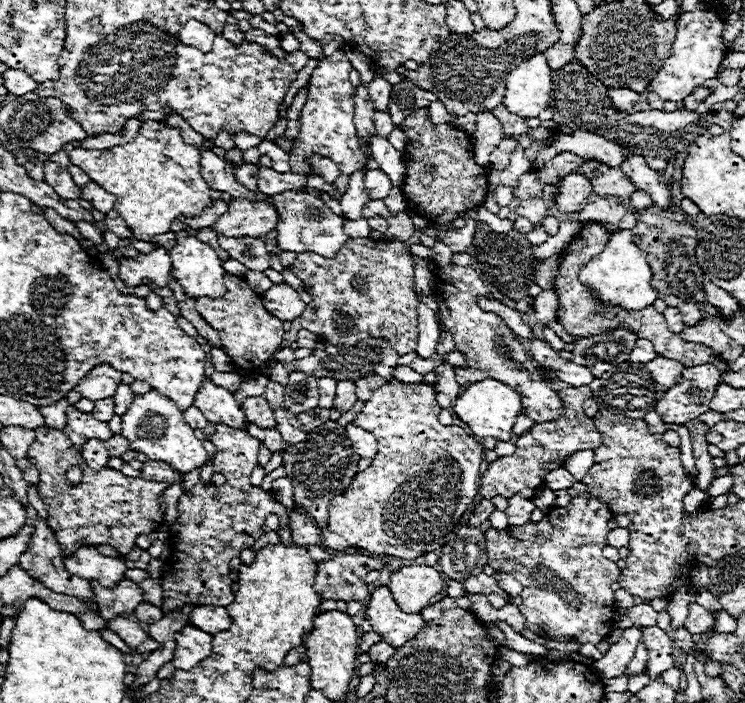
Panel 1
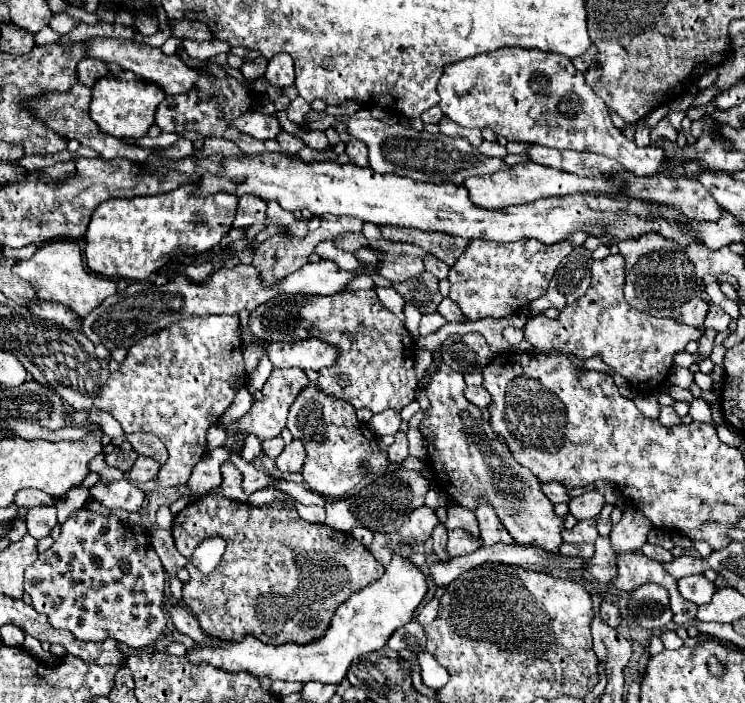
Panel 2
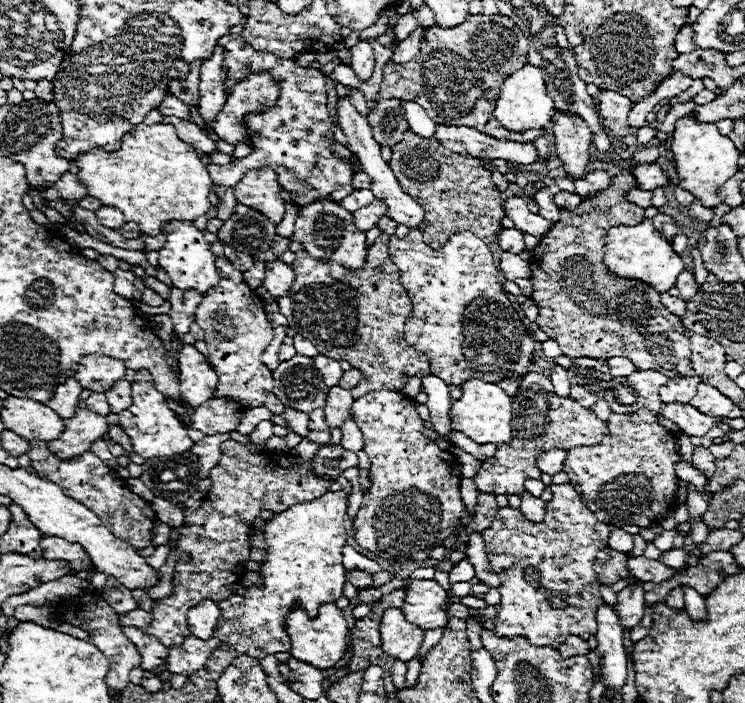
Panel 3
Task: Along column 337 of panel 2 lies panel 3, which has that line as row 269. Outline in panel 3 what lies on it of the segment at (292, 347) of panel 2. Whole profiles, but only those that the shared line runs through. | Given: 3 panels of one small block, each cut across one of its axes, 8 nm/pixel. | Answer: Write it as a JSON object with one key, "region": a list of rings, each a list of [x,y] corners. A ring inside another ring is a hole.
{"region":[[[312,202],[298,210],[298,218],[294,224],[294,236],[290,240],[302,242],[304,250],[316,260],[338,262],[348,270],[358,270],[366,262],[366,236],[354,226],[354,216],[346,208],[336,202]]]}

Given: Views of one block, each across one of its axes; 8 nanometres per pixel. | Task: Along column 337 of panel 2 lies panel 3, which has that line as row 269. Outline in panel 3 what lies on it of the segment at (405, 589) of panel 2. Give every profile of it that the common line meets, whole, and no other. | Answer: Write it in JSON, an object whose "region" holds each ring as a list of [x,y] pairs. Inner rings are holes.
{"region":[[[644,220],[638,226],[614,226],[614,230],[610,230],[610,234],[606,236],[606,242],[604,262],[610,272],[614,272],[616,276],[642,280],[658,292],[668,292],[676,284],[678,274],[684,270],[684,260],[672,250],[670,240],[658,234],[652,220]]]}

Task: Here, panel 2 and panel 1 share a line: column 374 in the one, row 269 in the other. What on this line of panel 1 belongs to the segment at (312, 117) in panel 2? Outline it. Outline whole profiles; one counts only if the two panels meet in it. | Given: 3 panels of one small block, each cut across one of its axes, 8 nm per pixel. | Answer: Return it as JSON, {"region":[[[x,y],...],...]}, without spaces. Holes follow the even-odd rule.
{"region":[[[154,246],[150,254],[138,254],[136,258],[122,258],[118,268],[120,278],[128,286],[140,286],[144,278],[160,286],[168,286],[170,270],[172,270],[170,256],[168,256],[168,250],[162,246]]]}

